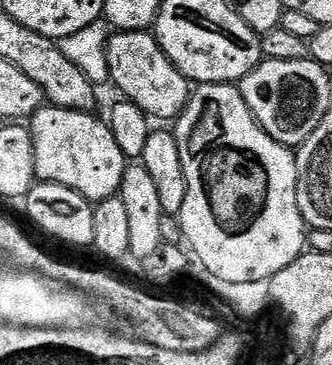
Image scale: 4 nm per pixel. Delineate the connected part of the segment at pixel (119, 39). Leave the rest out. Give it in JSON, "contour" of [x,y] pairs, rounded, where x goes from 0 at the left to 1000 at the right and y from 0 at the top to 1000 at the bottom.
{"contour":[[[346,85],[322,107],[319,159],[334,227],[346,227],[370,255],[364,260],[404,279],[443,321],[512,334],[548,310],[578,244],[569,216],[515,175],[449,85]]]}

